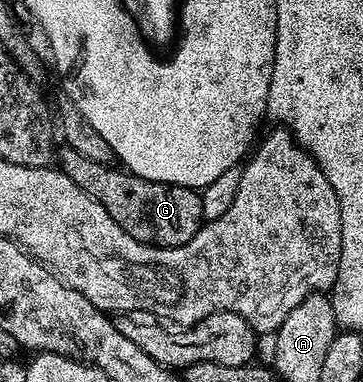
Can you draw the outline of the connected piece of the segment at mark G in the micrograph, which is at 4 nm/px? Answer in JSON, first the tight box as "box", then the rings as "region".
{"box":[59,147,203,249],"region":[[[68,147],[62,148],[62,153],[60,150],[59,168],[91,199],[98,201],[127,235],[145,245],[159,245],[162,249],[185,245],[202,227],[203,207],[198,190],[148,181],[124,168],[95,163]]]}

